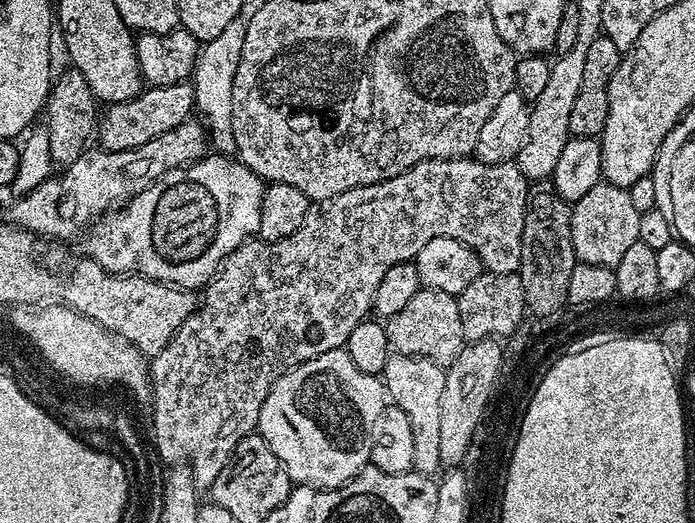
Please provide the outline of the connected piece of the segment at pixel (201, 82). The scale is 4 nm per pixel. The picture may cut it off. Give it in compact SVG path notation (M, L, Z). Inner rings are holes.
M236 19L230 22L218 33L218 38L210 38L203 41L200 53L196 59L196 69L192 71L190 83L192 91L196 93L194 105L197 113L202 112L202 123L207 131L210 141L210 148L216 154L235 153L236 143L234 142L234 74L238 74L238 62L242 62L242 46L246 43L246 23L243 19Z

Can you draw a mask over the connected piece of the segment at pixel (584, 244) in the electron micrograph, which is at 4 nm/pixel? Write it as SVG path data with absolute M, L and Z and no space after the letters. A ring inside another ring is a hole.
M607 182L596 184L594 190L589 190L583 198L578 198L572 204L570 234L577 261L581 264L615 268L618 262L622 262L626 250L630 250L630 246L634 246L634 242L638 240L640 214L630 203L627 188L619 188Z

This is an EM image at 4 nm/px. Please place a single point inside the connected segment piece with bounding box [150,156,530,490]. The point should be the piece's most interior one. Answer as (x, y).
(274, 304)

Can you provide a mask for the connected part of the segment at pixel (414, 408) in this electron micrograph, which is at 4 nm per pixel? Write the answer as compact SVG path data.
M401 352L389 355L382 373L389 401L410 418L410 431L414 433L413 469L424 476L435 477L441 471L440 447L442 390L446 387L445 369L421 356Z

